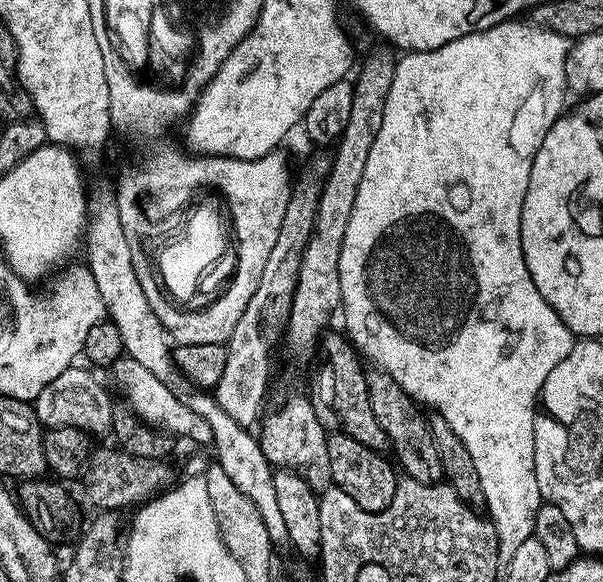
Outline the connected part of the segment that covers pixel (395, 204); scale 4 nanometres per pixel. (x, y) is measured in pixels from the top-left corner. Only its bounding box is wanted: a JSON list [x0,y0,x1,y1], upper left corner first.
[338,21,574,565]

